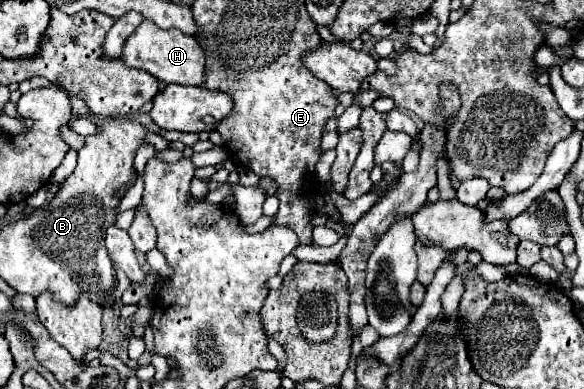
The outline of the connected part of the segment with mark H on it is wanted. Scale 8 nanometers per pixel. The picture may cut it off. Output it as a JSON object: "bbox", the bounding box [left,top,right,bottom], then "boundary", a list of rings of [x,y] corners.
{"bbox":[120,21,204,85],"boundary":[[[144,21],[124,43],[120,61],[128,67],[148,71],[158,81],[178,85],[202,85],[204,81],[204,53],[194,35],[184,35],[178,29],[160,29],[152,21]]]}

